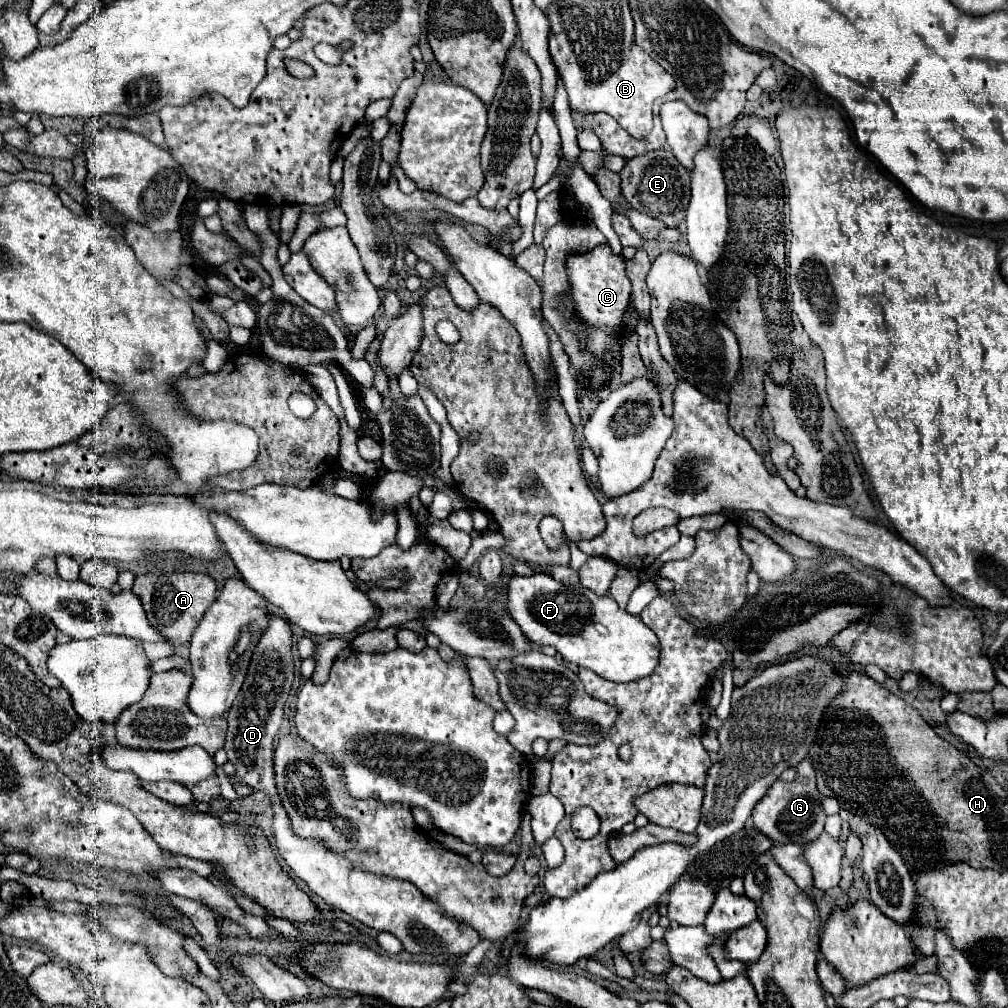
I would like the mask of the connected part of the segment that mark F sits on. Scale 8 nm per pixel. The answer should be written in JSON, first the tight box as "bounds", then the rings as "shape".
{"bounds":[507,574,661,682],"shape":[[[549,574],[513,576],[509,582],[507,612],[533,644],[553,646],[563,660],[589,668],[611,682],[631,682],[649,676],[659,664],[661,644],[639,616],[621,610],[611,596],[595,596],[581,584],[563,584]]]}

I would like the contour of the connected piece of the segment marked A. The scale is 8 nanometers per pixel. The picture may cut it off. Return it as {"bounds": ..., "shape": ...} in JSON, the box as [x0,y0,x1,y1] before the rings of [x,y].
{"bounds":[133,572,217,644],"shape":[[[167,572],[167,574],[145,574],[137,576],[133,584],[133,592],[141,598],[147,618],[163,636],[167,636],[173,644],[189,642],[193,630],[203,618],[205,610],[215,602],[217,584],[209,574],[201,572]]]}

